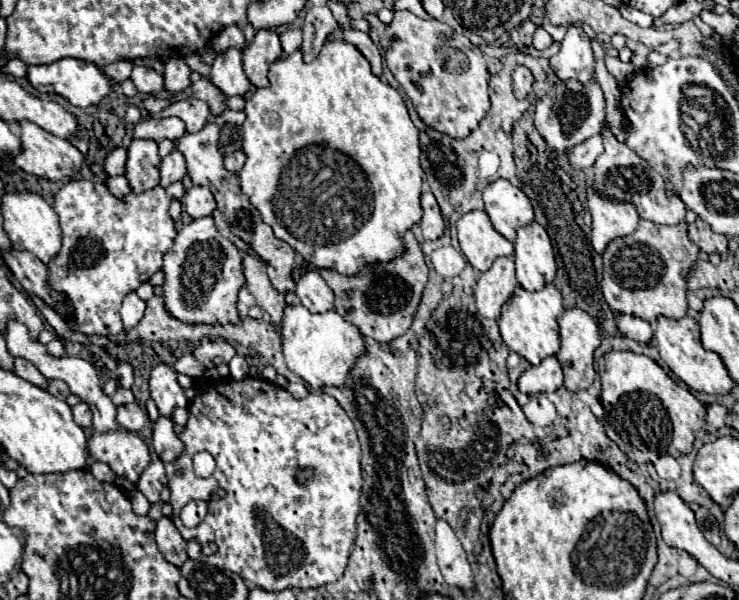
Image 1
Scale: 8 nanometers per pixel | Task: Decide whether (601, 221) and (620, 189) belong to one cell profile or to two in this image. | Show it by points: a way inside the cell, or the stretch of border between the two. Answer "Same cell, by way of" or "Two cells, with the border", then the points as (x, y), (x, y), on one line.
Two cells, with the border (590, 182), (594, 185), (594, 188), (598, 189), (598, 192), (605, 193), (606, 196), (613, 197), (616, 200), (633, 202), (641, 219)

